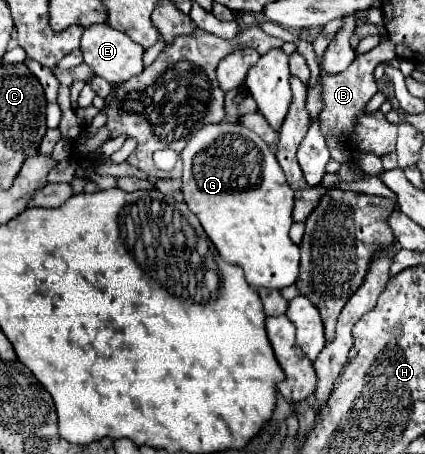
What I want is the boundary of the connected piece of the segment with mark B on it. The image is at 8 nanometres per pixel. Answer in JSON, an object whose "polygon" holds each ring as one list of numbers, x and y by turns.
{"polygon":[[385,33,383,41,359,55,343,73,321,73,321,101,323,101,323,111,319,115,321,119,321,131,335,131,343,141,353,141,357,143,357,147,361,151,371,151,375,155,385,155,395,151,395,143,397,143,397,127,393,123,389,123,385,119,385,115,381,111,375,113,365,113,365,105,369,103,369,99,377,93,377,83,373,79,373,69,387,61,393,59,395,51,393,51,393,41,389,39,389,35]]}

